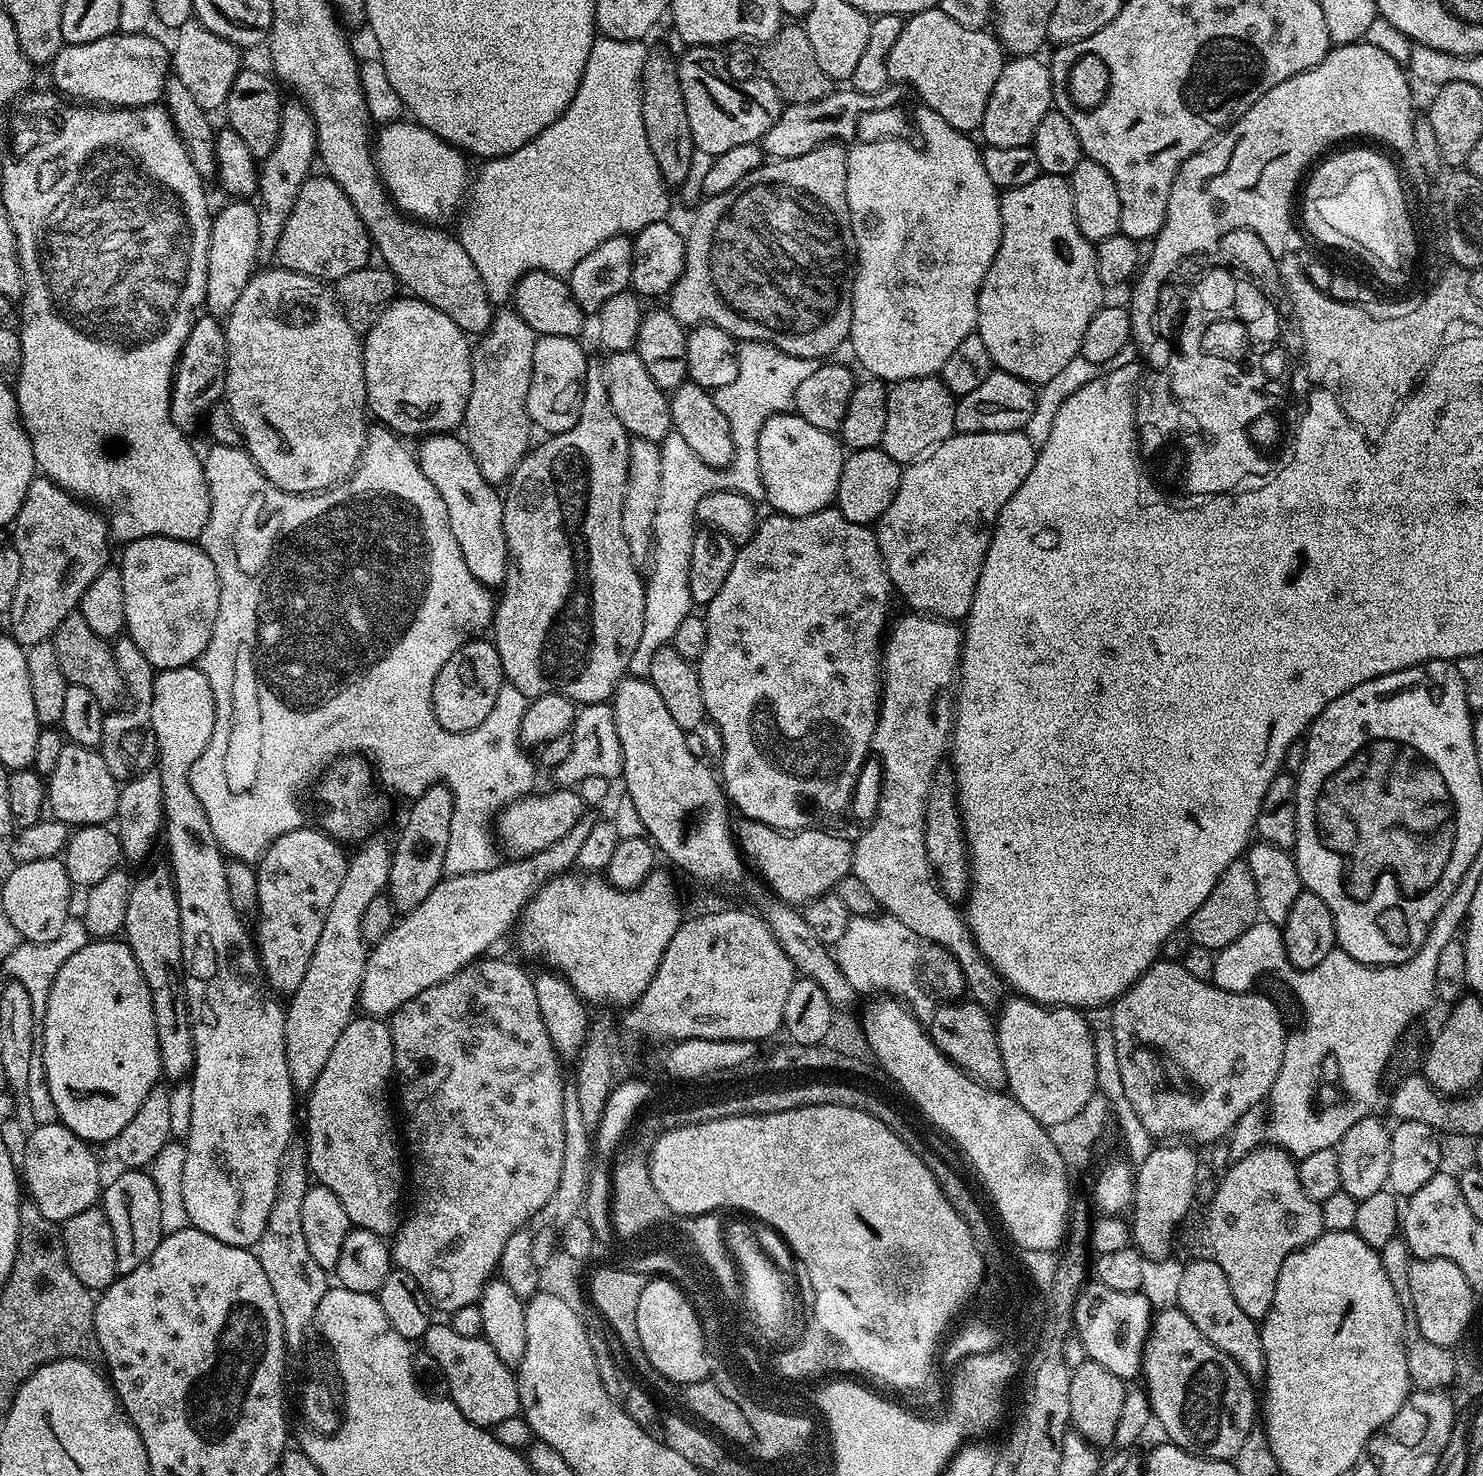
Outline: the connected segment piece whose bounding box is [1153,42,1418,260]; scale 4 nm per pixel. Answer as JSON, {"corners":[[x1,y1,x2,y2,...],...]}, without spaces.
{"corners":[[1368,43,1333,47,1310,70,1294,74,1286,78,1286,82,1278,82,1278,86,1266,90,1266,94,1262,94,1262,98,1258,98,1258,102,1254,102,1254,106,1250,106,1250,110,1246,110,1246,114,1242,114,1242,118,1238,118,1231,128,1221,131,1212,143,1205,144,1182,162,1170,186,1170,202,1166,202,1162,230,1153,239,1153,248,1158,248,1160,244,1166,246,1164,250,1153,250,1158,252,1160,260,1164,252,1172,250,1172,244,1180,244,1184,250,1208,248,1220,232,1228,232,1228,228,1236,228,1236,224,1250,225,1258,238,1266,242,1266,250,1280,254,1288,244,1288,231,1292,228,1292,195,1295,192,1297,195,1302,177,1321,155,1319,152,1330,147,1335,140,1344,140,1347,136,1373,136,1389,144,1410,166,1418,165,1418,150,1414,150,1414,111,1412,88,1408,85,1409,73,1402,67,1401,61,1399,64,1386,49]]}

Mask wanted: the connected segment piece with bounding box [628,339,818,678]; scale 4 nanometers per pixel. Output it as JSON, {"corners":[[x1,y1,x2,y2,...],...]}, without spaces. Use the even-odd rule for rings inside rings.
{"corners":[[761,339,741,343,738,355,738,378,734,378,730,386,722,386,714,392,718,410,726,414,726,422,730,424,732,435,732,463,727,469,712,468,699,460,690,450,690,446,686,446,686,442,675,434,669,434,659,445,661,498,652,526,652,559,646,572,642,638,638,638,638,650,634,650,628,667,628,672,634,676,647,677,650,658,654,658,659,648,669,647,682,618,693,615,694,593,690,590,688,554,694,529,698,524,698,502,702,502,706,494,719,494,725,490,740,492,754,502,763,497,764,487,758,466,760,426,766,422,768,416,787,413,795,405,798,386,802,386,802,381,810,378,810,374,814,374,818,367,815,360,791,356]]}

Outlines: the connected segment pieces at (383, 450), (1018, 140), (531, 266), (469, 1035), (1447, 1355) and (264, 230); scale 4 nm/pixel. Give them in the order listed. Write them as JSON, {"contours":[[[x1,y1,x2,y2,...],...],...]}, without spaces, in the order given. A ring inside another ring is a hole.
{"contours":[[[379,422,373,423,364,438,364,453,360,455,360,463,347,478,323,492,287,492,274,486,252,461,250,453,240,446,213,443,212,449,203,453,204,473,210,494,210,518,198,533,198,543,210,562,214,562,214,570,220,583,220,601,212,637,199,658,198,667,202,674,206,674,210,690,214,690,216,717,214,734,210,734,210,742,206,750,202,750,202,758,194,762,188,777,194,794,198,796,198,802,202,802,202,810,206,810,206,818,210,818,214,838,218,838,221,849,231,859,259,861,265,850,282,834,305,827,306,820,303,810,300,809,299,792,307,784,315,785,329,765,335,764,345,754,367,754,375,771,379,775,381,772,388,776,389,782,400,792,419,794,438,783,452,791,454,818,450,822,450,843,446,846,445,876,478,874,501,863,501,849,494,843,494,824,488,819,492,815,493,819,507,804,529,795,535,789,532,787,536,784,538,764,533,757,531,760,524,753,527,751,520,742,522,714,526,714,529,697,519,694,505,695,502,700,504,716,493,714,486,722,474,726,474,730,469,732,451,732,436,721,432,709,434,678,438,678,438,670,442,670,442,666,450,662,450,654,454,654,454,650,491,629,494,596,478,582,478,578,474,578,474,574,470,574,470,570,466,570,462,550,458,550,458,542,454,542,454,534,446,518,446,502,442,502,438,490,434,490,429,480,419,474,392,476,392,440,394,441,394,434,389,428]],[[1039,55,1013,56,1005,63,1002,74,998,74,998,82,994,82,994,90,990,90,986,114,978,129,979,135,984,135,983,143,987,147,1029,147,1034,130,1038,130,1038,122,1042,122,1042,118,1053,111,1052,69,1040,59]],[[610,36,597,38,590,50,590,58,586,62,586,70,580,79,578,90,570,102,570,106,546,130,542,130,526,146,514,150,505,156,493,156,485,159,480,169,475,169,474,179,470,184,470,195,467,197,468,209,460,220,458,239,466,254,474,261,474,266,486,286,488,299,493,302,507,301,512,295,513,288,527,272,553,272,556,276,567,277,569,272,590,254,594,246,606,242,606,238,614,238,625,234,641,232,650,222,668,220,668,192,669,185,664,183,662,174,658,170,658,162,654,162,654,154,650,154,650,142,646,142,646,130,642,126,642,106,640,105,640,75,642,66,646,62,649,49,644,40,615,40]],[[481,958,473,960,458,974,454,974,450,978,446,978,446,982,438,982,438,986,430,986,426,990,419,992,414,998,410,998,410,1002,406,1002,399,1010,392,1013,390,1017,390,1027,392,1029,392,1037,394,1038,394,1073,395,1083,400,1084,400,1104,404,1107,404,1124,402,1120,402,1140,406,1145,406,1160,410,1165,410,1184,416,1187,416,1205,412,1208,412,1213,407,1213,406,1219,401,1223,398,1231,395,1233,394,1239,391,1241,392,1262,395,1267,401,1268,406,1274,414,1277,414,1282,418,1282,418,1286,422,1286,424,1293,428,1295,428,1300,437,1313,445,1312,451,1314,462,1310,462,1306,470,1306,477,1303,480,1296,484,1293,484,1288,488,1285,488,1281,493,1279,494,1273,497,1271,500,1259,502,1258,502,1250,506,1247,506,1242,510,1238,510,1234,521,1231,525,1227,527,1220,532,1220,540,1211,547,1209,552,1202,552,1195,558,1190,558,1178,562,1178,562,1142,564,1141,564,1123,562,1122,562,1106,564,1105,564,1086,565,1077,560,1077,561,1057,558,1055,556,1047,550,1042,550,1034,546,1034,546,1026,542,1022,542,1014,538,1010,538,994,532,985,533,977,527,976,522,969,516,964,511,964,508,960,488,960,489,958]],[[1403,1238,1386,1242,1384,1248,1379,1249,1382,1258,1382,1270,1386,1270,1386,1278,1390,1278,1390,1286,1394,1286,1394,1294,1398,1294,1398,1306,1402,1306,1404,1319,1404,1349,1406,1350,1406,1366,1408,1367,1409,1381,1417,1389,1434,1392,1447,1389,1448,1383,1456,1376,1456,1360,1453,1349,1434,1346,1418,1330,1418,1322,1414,1314,1414,1298,1410,1298,1410,1266,1414,1259,1408,1243]],[[299,98,285,99,280,110,280,133,270,154,263,157,258,168,258,197,260,204,256,208,258,214,258,234,260,235,261,257,275,257,278,238,282,234,282,226,286,218,290,218,290,210,294,210,294,202,298,190,313,171,312,159,317,159,316,127,303,100]]]}

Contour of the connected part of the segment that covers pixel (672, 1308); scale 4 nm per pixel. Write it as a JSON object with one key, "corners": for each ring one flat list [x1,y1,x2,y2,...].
{"corners":[[649,1279,646,1290,642,1290,642,1298,638,1298,638,1338,642,1342,642,1350,646,1358,650,1358,650,1366,654,1366,654,1370,658,1370,658,1374,662,1374,670,1382,693,1384,709,1379,713,1375,714,1364,704,1342,703,1328,699,1318,692,1308,685,1289,671,1279]]}

